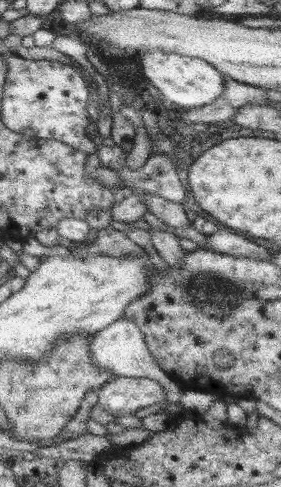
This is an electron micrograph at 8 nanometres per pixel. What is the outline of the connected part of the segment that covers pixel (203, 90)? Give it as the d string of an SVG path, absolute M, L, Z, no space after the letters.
M153 52L142 56L142 64L145 77L161 92L161 98L172 101L178 109L203 108L225 94L225 73L203 58Z

